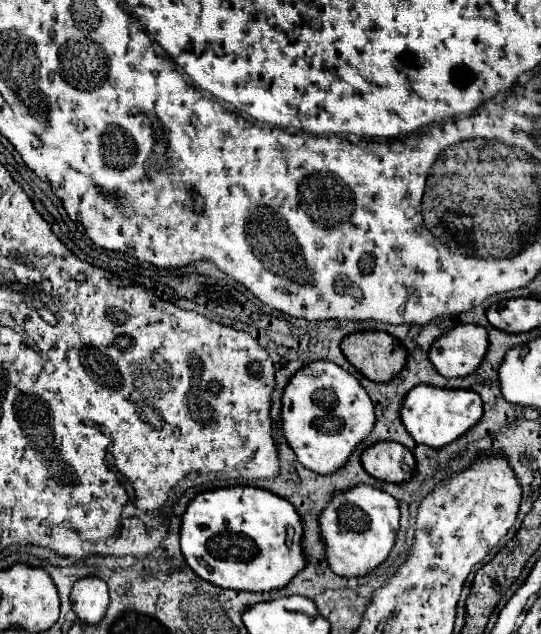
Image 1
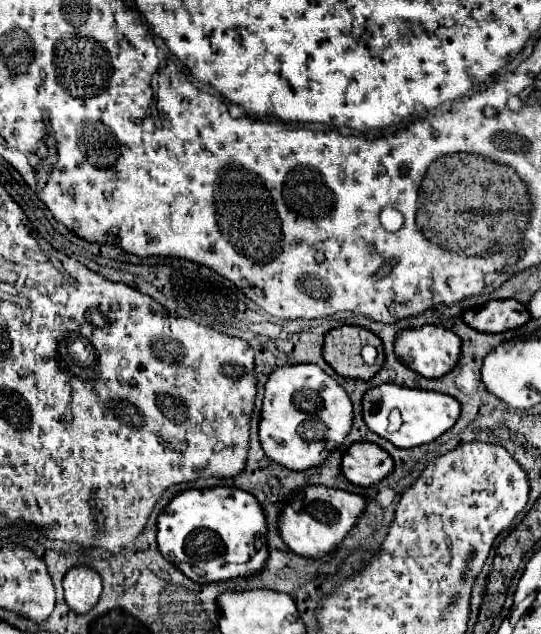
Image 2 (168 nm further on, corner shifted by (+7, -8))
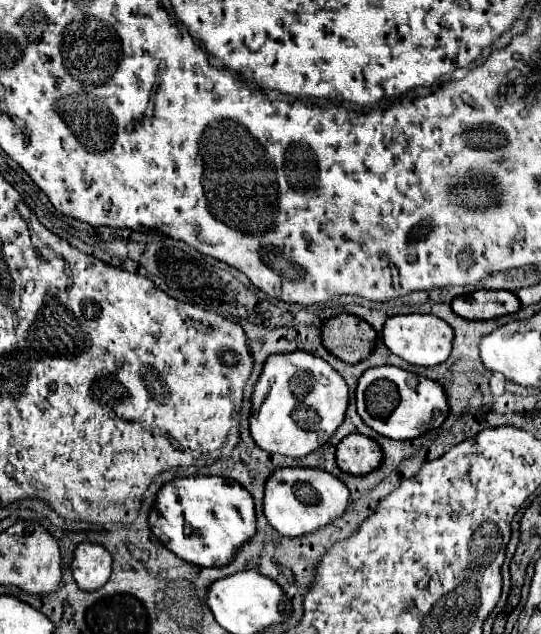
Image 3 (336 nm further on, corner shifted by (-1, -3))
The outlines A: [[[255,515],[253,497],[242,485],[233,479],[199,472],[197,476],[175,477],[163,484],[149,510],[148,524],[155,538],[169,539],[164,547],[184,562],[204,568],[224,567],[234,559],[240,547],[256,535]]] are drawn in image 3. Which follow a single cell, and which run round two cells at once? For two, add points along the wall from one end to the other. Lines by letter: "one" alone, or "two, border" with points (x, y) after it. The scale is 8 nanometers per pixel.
A: one

